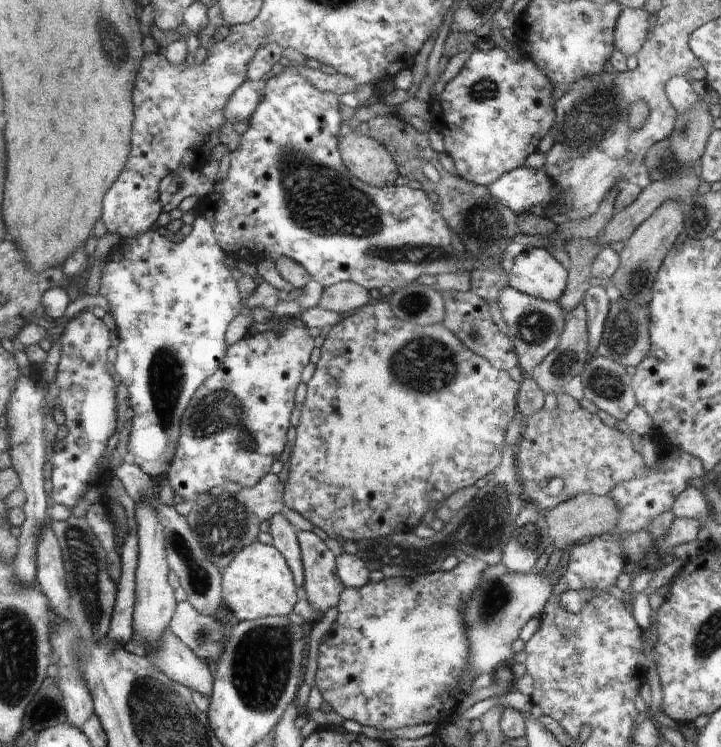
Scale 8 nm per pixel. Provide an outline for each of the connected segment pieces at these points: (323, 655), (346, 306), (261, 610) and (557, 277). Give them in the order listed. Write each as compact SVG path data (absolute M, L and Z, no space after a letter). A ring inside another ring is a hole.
M469 557L450 571L414 578L385 577L380 582L368 581L360 588L344 588L338 600L336 622L322 636L322 644L318 646L315 685L323 700L342 718L376 730L440 724L440 712L451 710L466 695L461 683L468 668L472 668L472 652L464 624L464 604L476 596L487 570L484 560Z
M344 281L325 287L318 307L345 316L370 302L369 291L363 285Z
M259 540L245 546L236 554L236 558L221 570L221 587L224 604L239 621L269 616L284 617L284 614L290 614L296 604L296 584L292 582L291 567L287 559L273 544L267 545Z
M545 248L524 250L507 266L514 290L544 301L557 302L567 288L567 270Z

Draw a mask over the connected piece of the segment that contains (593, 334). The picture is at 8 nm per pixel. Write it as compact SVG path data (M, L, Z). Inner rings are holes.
M590 285L582 303L587 308L588 352L592 352L594 357L600 342L602 342L604 323L608 318L611 306L608 302L608 296L606 296L606 290L602 286Z

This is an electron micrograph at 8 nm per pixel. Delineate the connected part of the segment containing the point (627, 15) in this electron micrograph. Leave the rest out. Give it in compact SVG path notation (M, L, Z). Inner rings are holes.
M623 8L615 26L615 48L626 57L638 54L648 32L648 14L644 8Z

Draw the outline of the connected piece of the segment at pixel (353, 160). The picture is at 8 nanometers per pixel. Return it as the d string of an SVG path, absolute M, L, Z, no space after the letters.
M360 132L340 137L340 152L352 176L378 188L394 185L402 172L385 145Z

